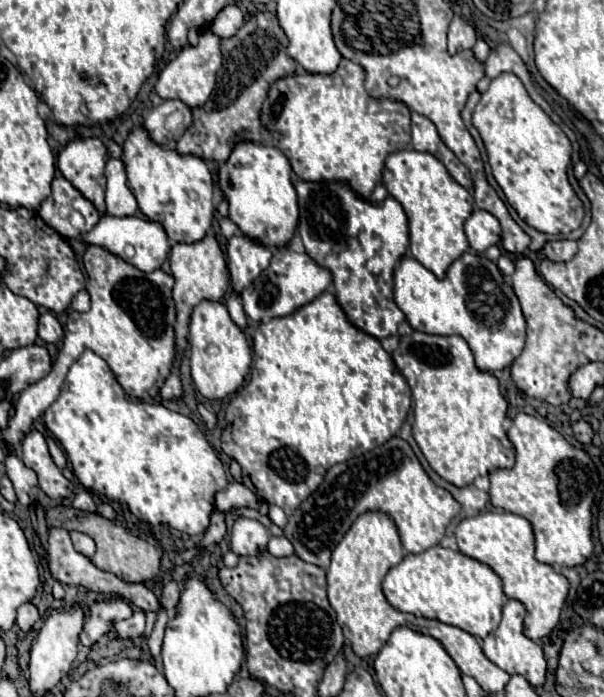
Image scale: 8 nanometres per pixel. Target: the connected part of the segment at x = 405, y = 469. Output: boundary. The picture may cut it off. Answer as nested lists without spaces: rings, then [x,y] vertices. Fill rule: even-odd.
[[[395,435],[373,451],[333,465],[319,489],[289,517],[289,523],[283,531],[293,543],[297,557],[327,569],[331,551],[343,539],[351,523],[361,513],[373,509],[385,511],[393,517],[401,535],[401,543],[409,553],[423,553],[425,549],[441,543],[449,521],[461,511],[461,505],[449,491],[431,481],[409,443]],[[341,501],[347,505],[339,507]]]

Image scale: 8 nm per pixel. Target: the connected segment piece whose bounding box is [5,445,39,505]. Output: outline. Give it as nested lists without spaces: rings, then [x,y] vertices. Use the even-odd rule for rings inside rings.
[[[5,445],[5,465],[7,465],[7,477],[11,479],[17,499],[21,505],[35,505],[39,501],[39,485],[37,485],[37,475],[31,471],[19,455],[13,453],[11,445]]]

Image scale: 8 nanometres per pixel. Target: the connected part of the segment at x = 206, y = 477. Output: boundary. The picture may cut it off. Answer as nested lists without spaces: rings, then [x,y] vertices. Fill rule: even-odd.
[[[85,351],[79,361],[71,367],[71,371],[67,373],[67,383],[63,385],[61,389],[61,395],[59,399],[45,411],[45,425],[47,429],[57,437],[57,441],[61,443],[61,447],[65,449],[67,453],[67,459],[71,461],[71,467],[73,467],[73,473],[77,475],[77,479],[87,487],[91,489],[93,493],[97,495],[103,495],[107,499],[117,499],[117,501],[125,501],[129,505],[129,511],[149,523],[149,525],[169,525],[173,529],[179,529],[181,533],[187,533],[187,535],[199,535],[203,531],[207,531],[209,527],[209,519],[211,519],[211,513],[215,511],[215,493],[225,489],[227,487],[227,475],[225,475],[225,469],[223,469],[223,463],[219,461],[215,449],[211,447],[211,443],[207,441],[207,437],[203,435],[203,431],[193,423],[193,419],[181,415],[181,413],[175,413],[175,411],[169,411],[167,407],[163,405],[149,405],[149,403],[137,403],[137,401],[129,401],[125,397],[125,391],[121,389],[121,385],[115,381],[109,365],[99,357],[95,355],[93,351]]]

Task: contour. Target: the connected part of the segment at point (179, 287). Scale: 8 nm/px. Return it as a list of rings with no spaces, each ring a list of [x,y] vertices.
[[[205,235],[201,241],[195,243],[175,243],[169,253],[169,263],[171,263],[171,273],[175,277],[175,287],[173,287],[173,299],[177,305],[177,321],[175,321],[175,335],[177,335],[177,349],[179,357],[175,361],[175,367],[171,375],[167,377],[165,385],[161,387],[161,397],[163,399],[177,399],[181,395],[181,381],[179,381],[179,363],[181,363],[181,353],[185,351],[187,345],[187,331],[189,331],[189,315],[193,307],[203,301],[203,299],[213,299],[219,301],[223,299],[223,293],[229,289],[229,271],[227,271],[227,261],[223,257],[223,251],[215,239],[215,235]]]

